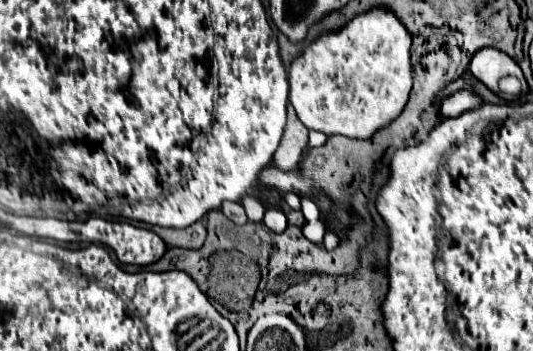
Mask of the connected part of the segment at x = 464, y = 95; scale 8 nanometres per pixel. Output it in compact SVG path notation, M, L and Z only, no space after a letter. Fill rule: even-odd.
M459 90L449 98L443 98L439 102L439 116L441 118L455 118L471 108L479 108L481 106L481 96L469 90Z

